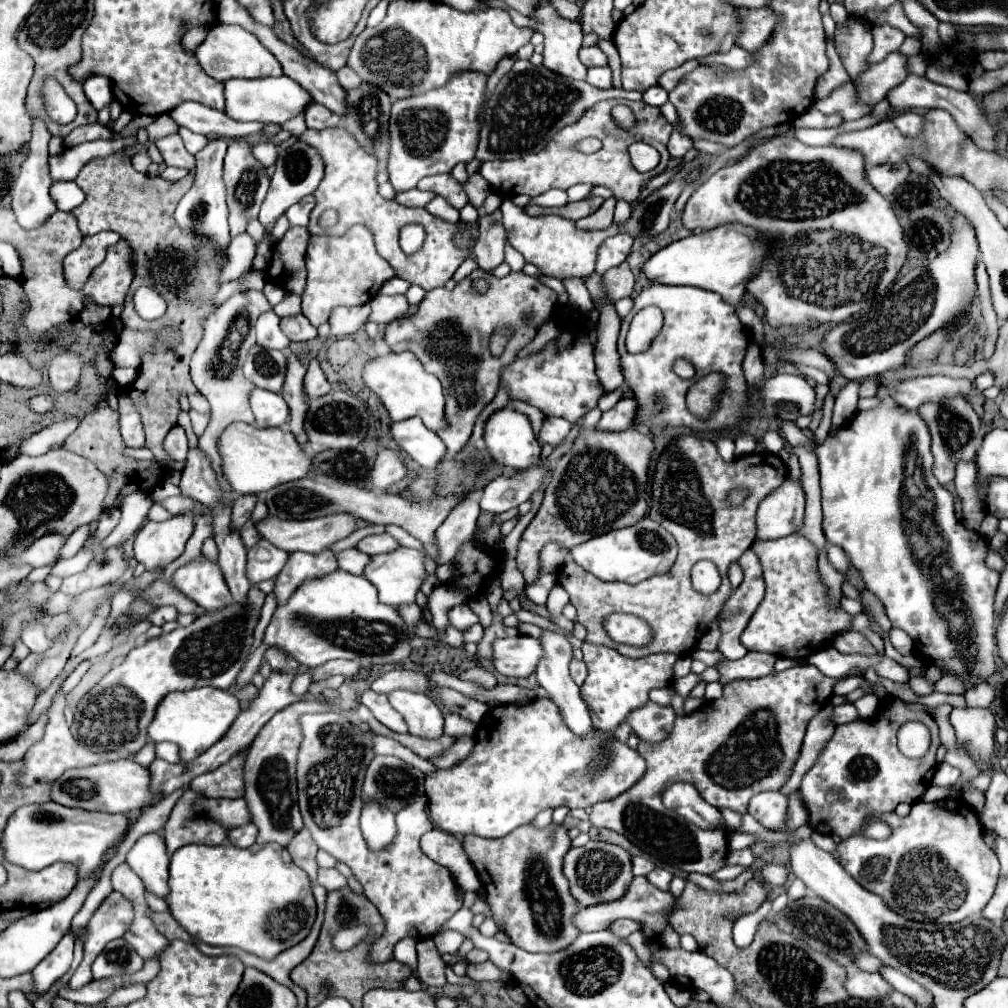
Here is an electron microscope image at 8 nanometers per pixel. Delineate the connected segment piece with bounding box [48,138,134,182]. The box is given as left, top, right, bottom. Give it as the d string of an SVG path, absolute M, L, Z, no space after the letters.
M134 138L126 140L96 140L88 144L78 144L74 148L66 148L62 154L50 158L50 176L54 182L74 180L84 162L92 158L102 158L112 154L112 150L120 150L124 146L132 146Z

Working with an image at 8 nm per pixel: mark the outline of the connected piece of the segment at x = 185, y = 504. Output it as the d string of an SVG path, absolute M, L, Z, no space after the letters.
M182 494L180 496L174 496L174 498L166 498L164 502L160 502L160 506L166 508L170 514L178 514L182 510L188 510L188 508L192 508L192 504L194 504L194 500L186 498Z

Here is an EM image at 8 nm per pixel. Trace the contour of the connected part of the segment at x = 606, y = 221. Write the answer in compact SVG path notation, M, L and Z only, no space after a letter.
M614 198L604 200L604 204L590 216L576 221L576 226L580 229L602 230L612 224L612 212L614 212Z

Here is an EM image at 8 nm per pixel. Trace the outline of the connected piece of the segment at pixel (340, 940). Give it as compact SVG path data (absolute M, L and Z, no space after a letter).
M358 922L356 926L344 926L342 930L338 930L332 938L332 944L336 950L350 950L356 944L360 944L366 936L368 936L368 926Z

